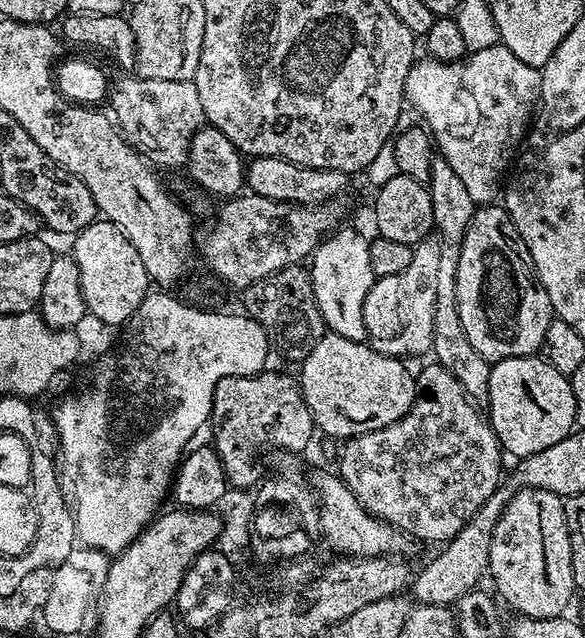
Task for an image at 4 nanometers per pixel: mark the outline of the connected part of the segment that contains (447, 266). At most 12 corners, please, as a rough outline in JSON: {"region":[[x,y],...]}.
{"region":[[443,157],[427,185],[439,244],[431,354],[473,402],[489,401],[491,363],[463,332],[459,252],[479,206]]}

